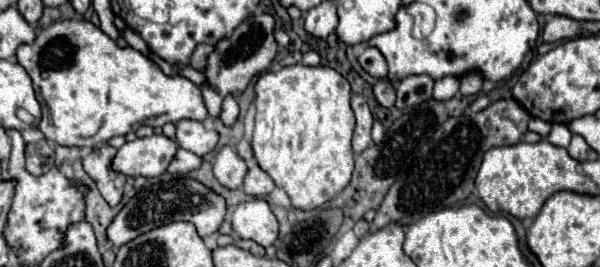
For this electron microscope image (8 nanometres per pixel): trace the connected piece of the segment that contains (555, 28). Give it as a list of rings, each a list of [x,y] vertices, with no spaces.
[[[552,16],[542,30],[542,40],[544,42],[558,42],[564,38],[574,38],[584,34],[584,22],[566,18],[566,16]]]

